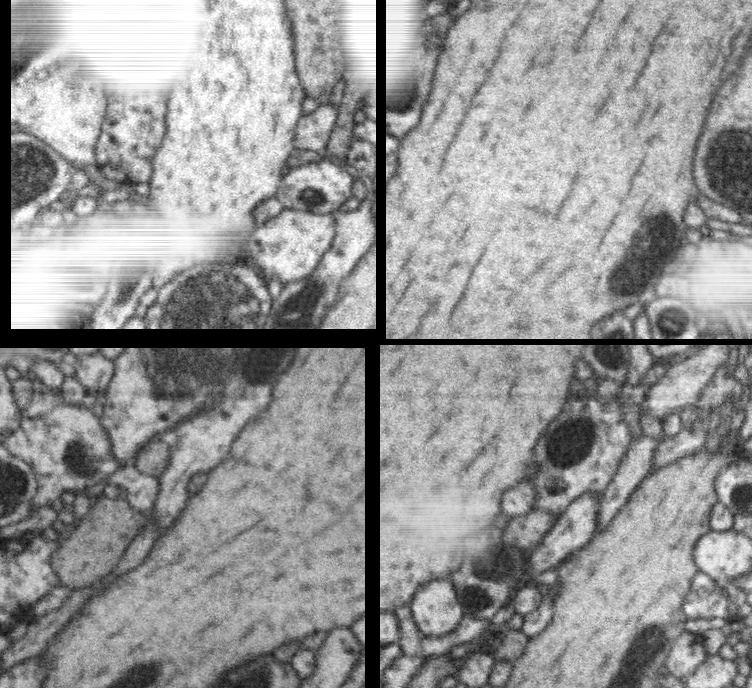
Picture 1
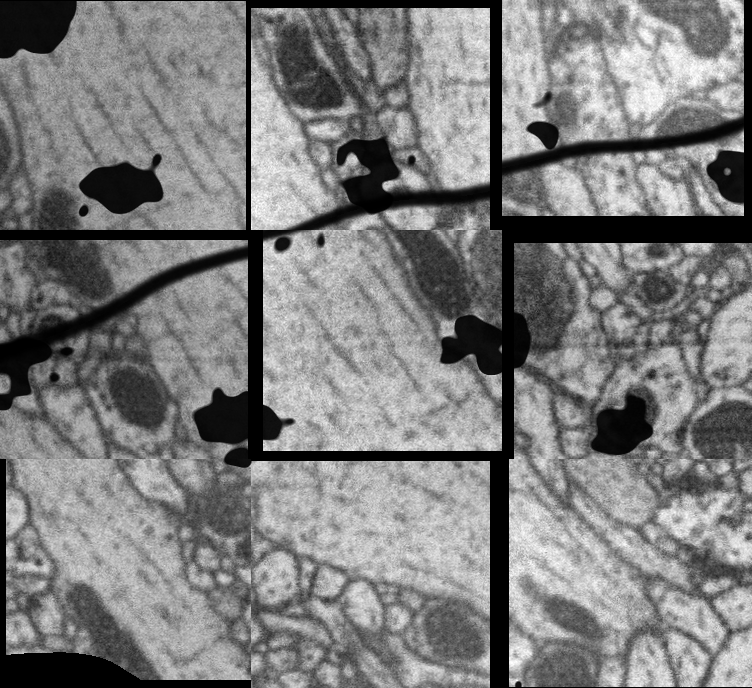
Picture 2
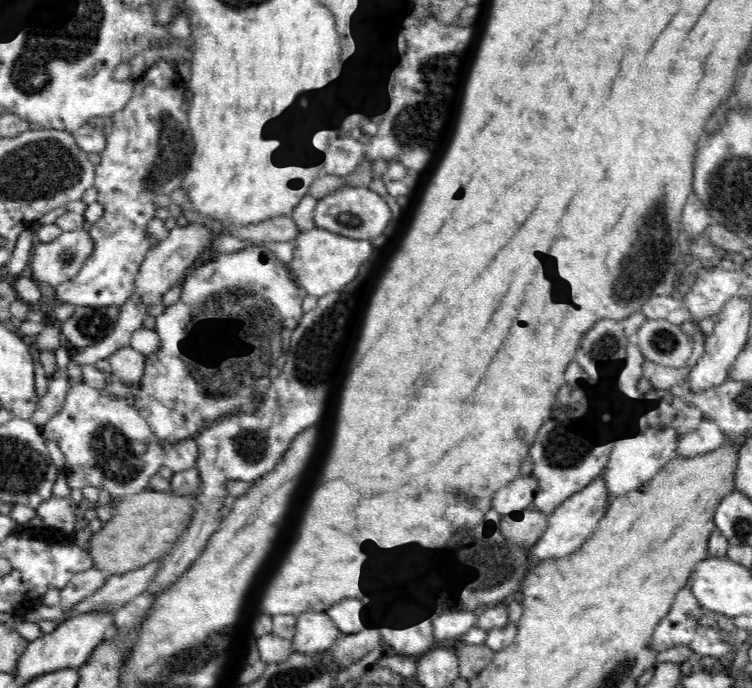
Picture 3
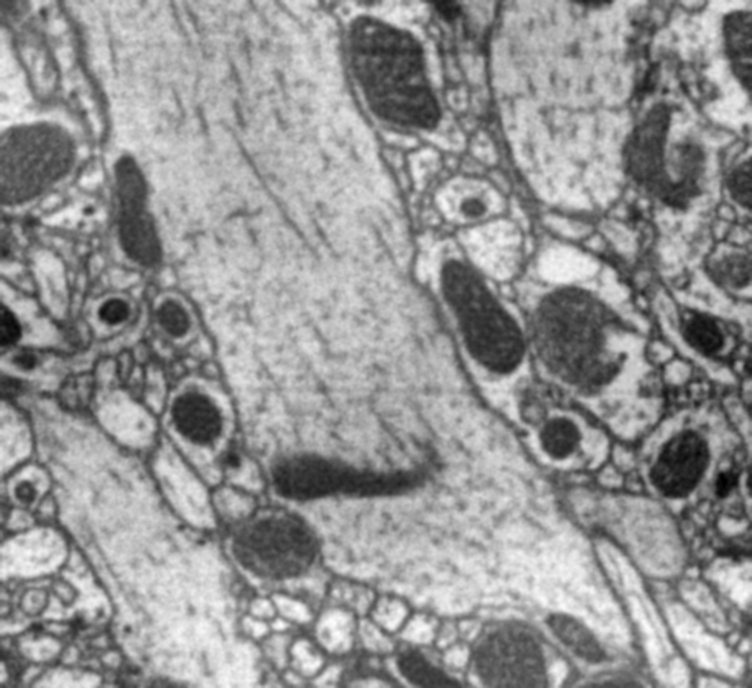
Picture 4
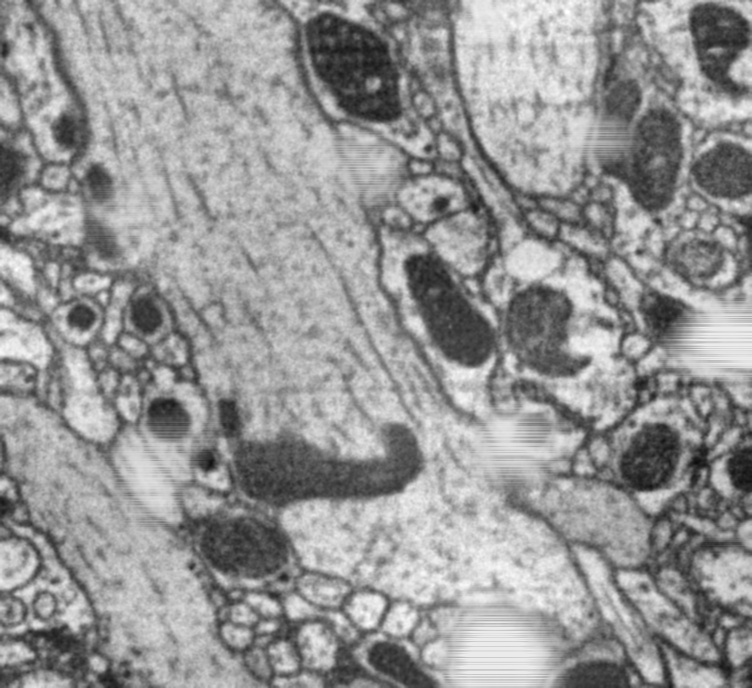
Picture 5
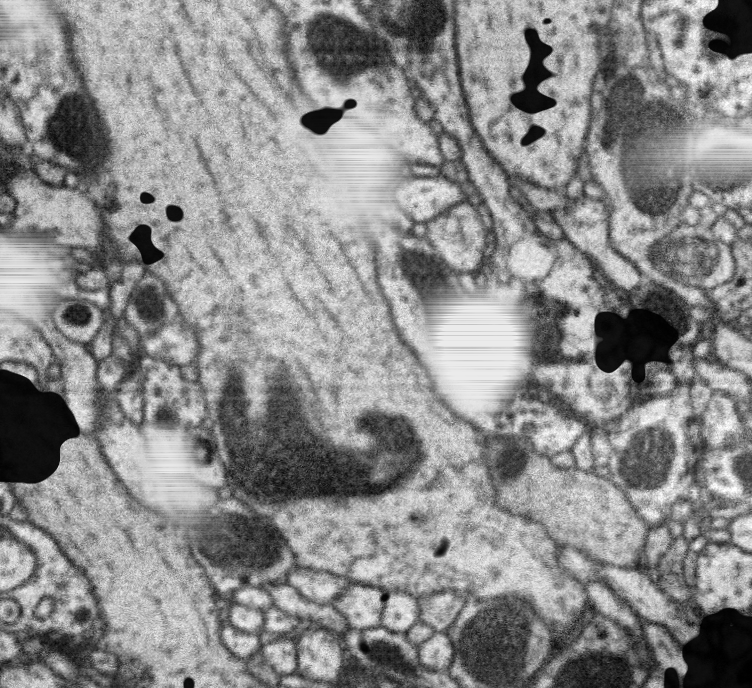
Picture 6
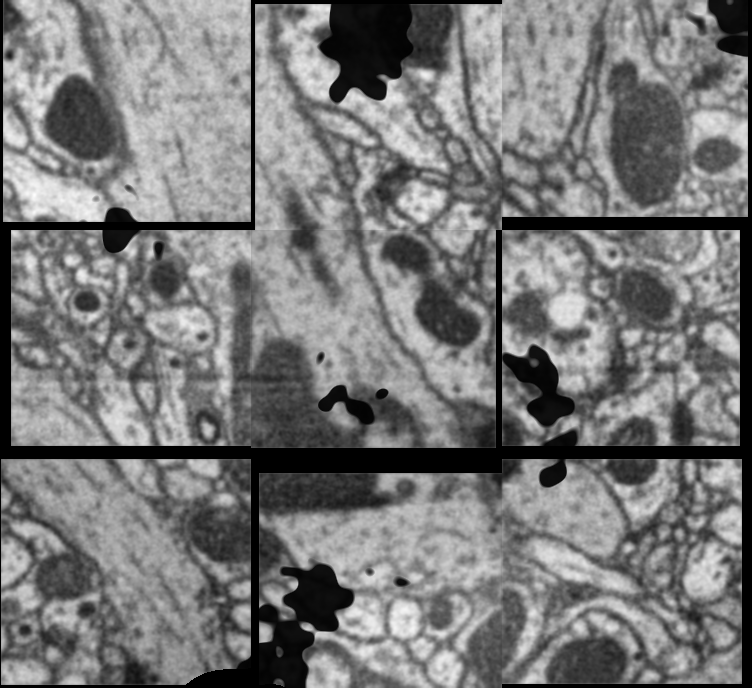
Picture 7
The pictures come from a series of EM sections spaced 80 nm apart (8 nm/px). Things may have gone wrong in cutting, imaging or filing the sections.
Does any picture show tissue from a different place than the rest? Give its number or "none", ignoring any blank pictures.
none

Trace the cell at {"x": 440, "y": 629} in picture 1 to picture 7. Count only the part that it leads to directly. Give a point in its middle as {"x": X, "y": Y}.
{"x": 327, "y": 679}

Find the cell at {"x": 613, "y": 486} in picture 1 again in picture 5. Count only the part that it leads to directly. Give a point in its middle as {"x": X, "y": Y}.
{"x": 84, "y": 408}

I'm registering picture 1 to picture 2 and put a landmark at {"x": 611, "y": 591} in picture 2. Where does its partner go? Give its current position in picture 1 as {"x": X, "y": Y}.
{"x": 108, "y": 645}

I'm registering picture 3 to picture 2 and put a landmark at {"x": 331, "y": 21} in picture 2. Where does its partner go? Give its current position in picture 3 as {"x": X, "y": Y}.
{"x": 410, "y": 57}

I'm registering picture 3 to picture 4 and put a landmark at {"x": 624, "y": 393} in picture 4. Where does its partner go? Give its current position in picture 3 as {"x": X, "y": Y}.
{"x": 182, "y": 389}

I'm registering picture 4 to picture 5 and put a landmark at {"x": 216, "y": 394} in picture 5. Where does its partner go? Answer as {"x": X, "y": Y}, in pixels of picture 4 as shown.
{"x": 244, "y": 390}

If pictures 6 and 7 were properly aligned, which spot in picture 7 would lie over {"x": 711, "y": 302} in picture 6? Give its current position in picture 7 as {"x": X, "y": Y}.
{"x": 698, "y": 289}

